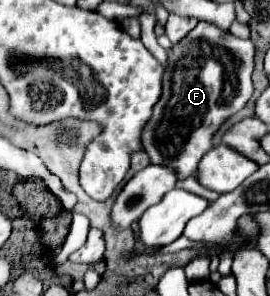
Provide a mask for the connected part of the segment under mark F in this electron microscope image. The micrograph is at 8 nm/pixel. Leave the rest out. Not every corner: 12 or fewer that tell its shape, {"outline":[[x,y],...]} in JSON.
{"outline":[[199,22],[175,44],[143,134],[193,174],[253,96],[253,42]]}

